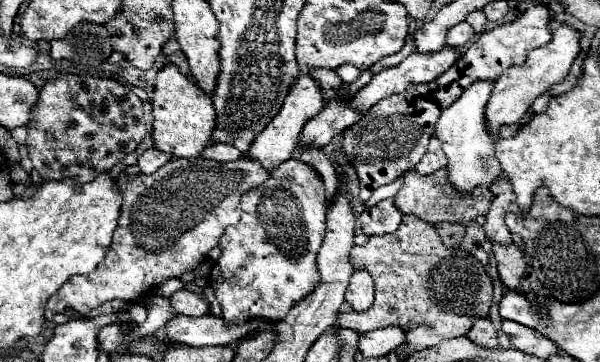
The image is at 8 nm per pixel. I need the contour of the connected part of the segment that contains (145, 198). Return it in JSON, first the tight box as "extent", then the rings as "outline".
{"extent":[44,157,268,321],"outline":[[[204,157],[172,159],[152,175],[118,177],[122,193],[122,213],[104,259],[92,273],[74,275],[56,295],[48,299],[44,316],[48,321],[68,307],[80,315],[90,313],[112,299],[132,301],[154,291],[160,283],[182,273],[194,271],[206,261],[226,227],[238,225],[242,207],[240,197],[264,183],[268,173],[260,163],[240,157],[232,163],[218,163]]]}

